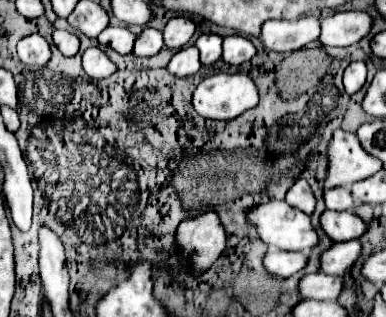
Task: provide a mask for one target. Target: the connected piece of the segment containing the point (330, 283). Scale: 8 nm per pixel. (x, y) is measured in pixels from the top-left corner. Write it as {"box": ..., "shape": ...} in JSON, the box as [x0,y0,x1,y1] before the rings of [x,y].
{"box":[298,271,342,301],"shape":[[[322,271],[304,275],[298,281],[298,293],[302,299],[318,299],[318,301],[336,301],[342,291],[342,277],[326,275]]]}

